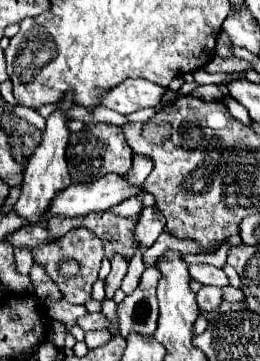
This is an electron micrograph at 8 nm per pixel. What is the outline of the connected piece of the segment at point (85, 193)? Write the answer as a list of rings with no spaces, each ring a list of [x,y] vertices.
[[[106,174],[88,184],[70,184],[70,188],[60,192],[52,200],[50,212],[42,220],[48,220],[54,214],[64,214],[74,218],[74,216],[86,216],[90,212],[102,212],[140,192],[142,192],[140,186],[128,184],[120,174]]]

